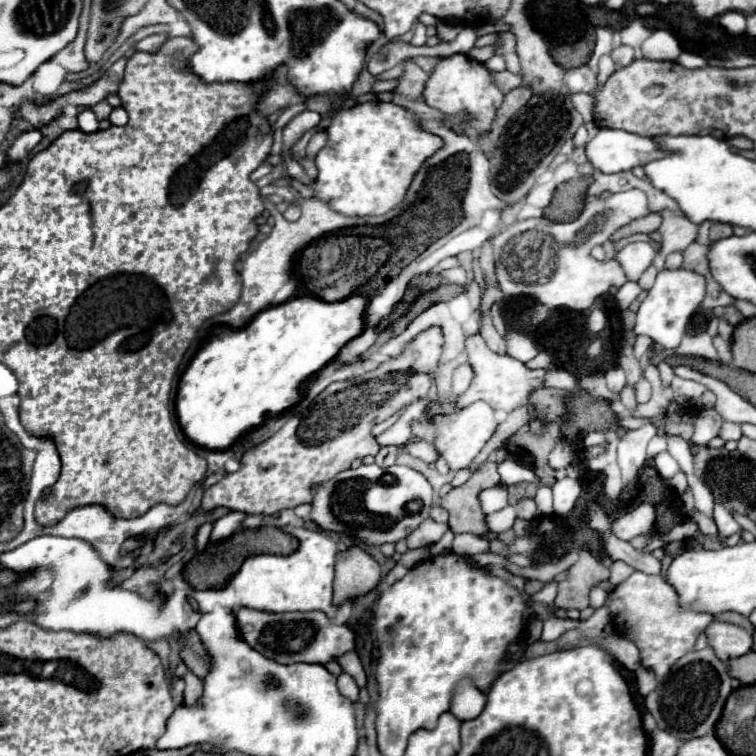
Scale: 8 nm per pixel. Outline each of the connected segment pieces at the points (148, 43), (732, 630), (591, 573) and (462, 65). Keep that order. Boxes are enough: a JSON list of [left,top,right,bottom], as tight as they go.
[[135,34,169,52],[705,618,753,662],[555,550,611,610],[423,53,503,136]]

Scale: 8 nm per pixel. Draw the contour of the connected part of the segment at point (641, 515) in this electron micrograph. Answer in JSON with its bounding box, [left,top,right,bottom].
[613,502,655,540]

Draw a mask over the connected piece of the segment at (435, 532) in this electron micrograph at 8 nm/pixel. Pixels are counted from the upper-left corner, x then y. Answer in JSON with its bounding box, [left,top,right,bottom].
[407,518,445,548]

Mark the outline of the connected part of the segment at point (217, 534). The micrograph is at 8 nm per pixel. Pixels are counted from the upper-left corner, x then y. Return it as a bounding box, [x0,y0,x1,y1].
[211,510,245,542]

